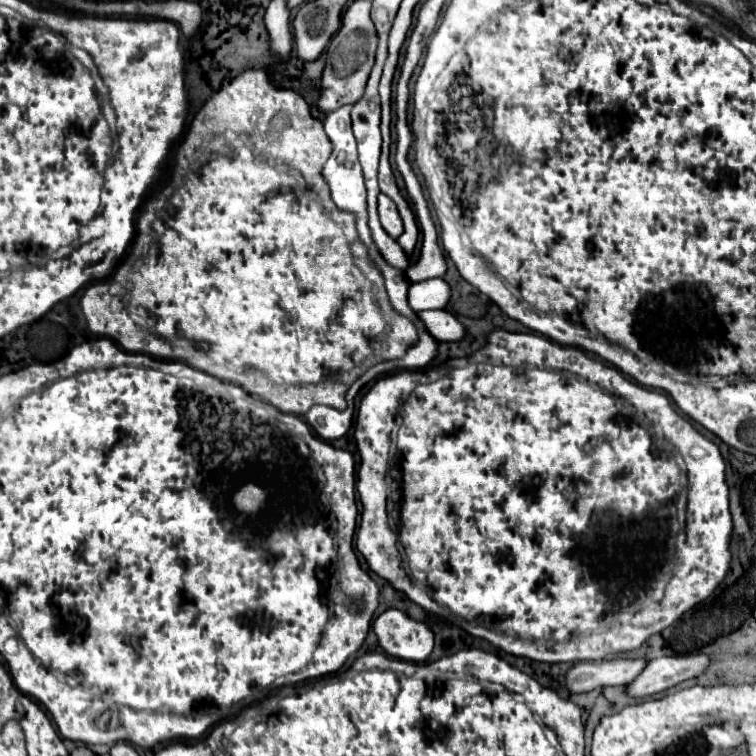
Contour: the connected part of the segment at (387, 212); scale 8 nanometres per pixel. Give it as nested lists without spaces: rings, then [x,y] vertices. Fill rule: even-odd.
[[[379,195],[379,217],[381,217],[381,225],[383,229],[397,239],[403,233],[403,221],[401,215],[397,211],[397,205],[393,203],[393,199],[389,199],[387,195]]]

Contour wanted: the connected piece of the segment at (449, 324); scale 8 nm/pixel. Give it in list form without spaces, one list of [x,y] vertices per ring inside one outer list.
[[[421,311],[419,317],[437,341],[461,341],[467,337],[467,327],[449,311]]]

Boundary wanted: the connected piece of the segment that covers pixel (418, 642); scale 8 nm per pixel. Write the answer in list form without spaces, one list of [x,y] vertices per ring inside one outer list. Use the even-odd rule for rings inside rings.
[[[387,609],[373,621],[373,631],[387,655],[423,663],[433,651],[435,633],[423,621],[411,619],[401,609]]]

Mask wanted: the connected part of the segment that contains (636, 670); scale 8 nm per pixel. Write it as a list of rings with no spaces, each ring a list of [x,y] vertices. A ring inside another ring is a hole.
[[[643,657],[577,663],[567,671],[567,687],[571,693],[585,693],[607,685],[627,685],[643,671],[643,667],[647,667],[647,659]]]

